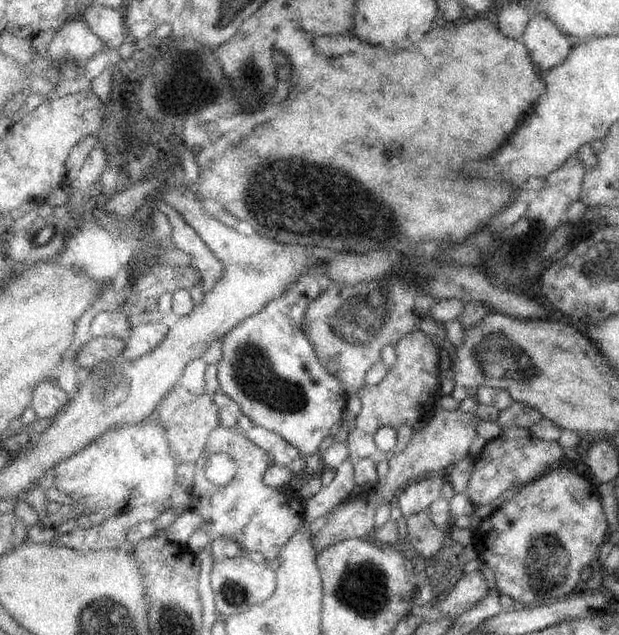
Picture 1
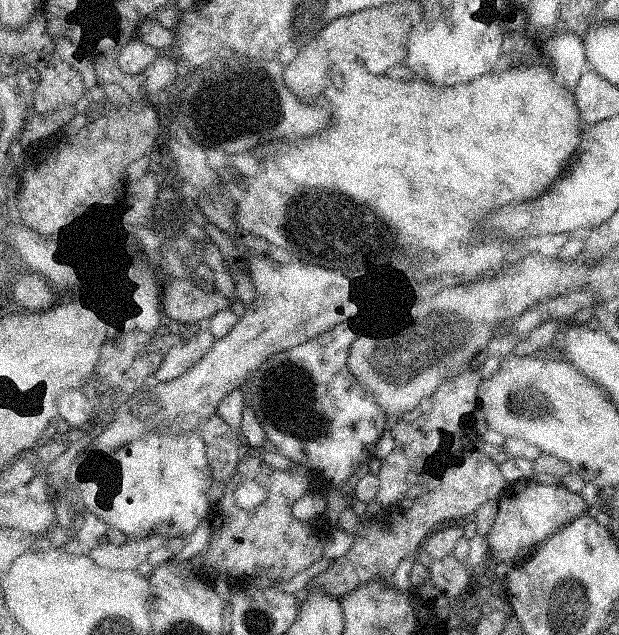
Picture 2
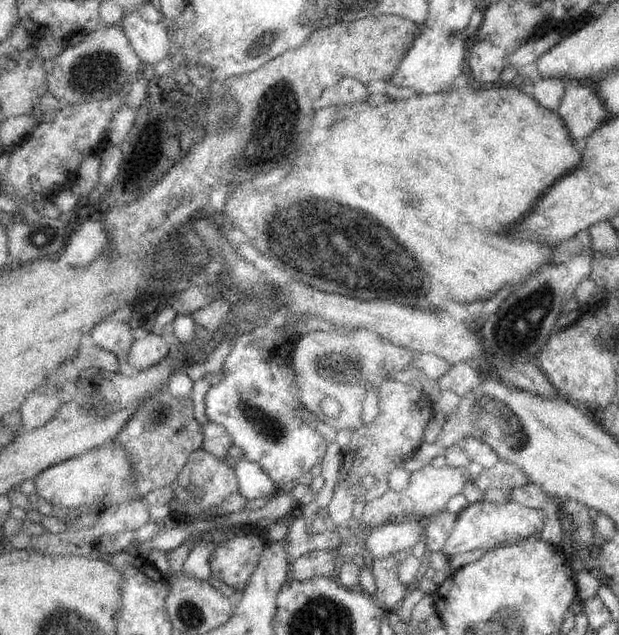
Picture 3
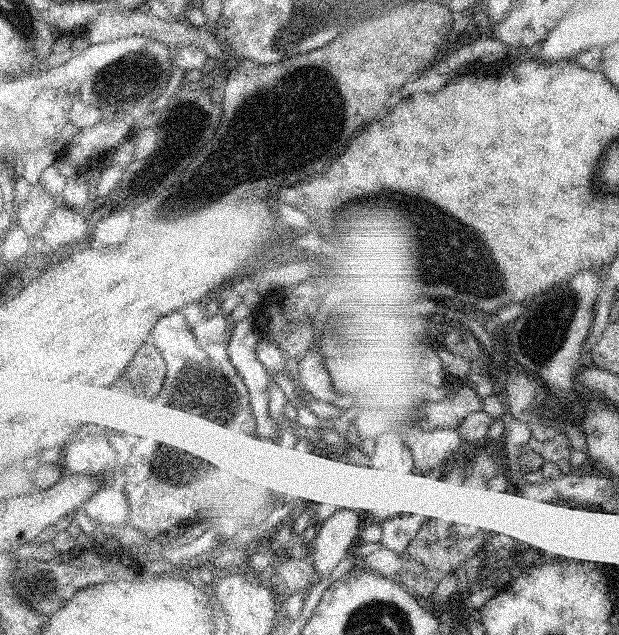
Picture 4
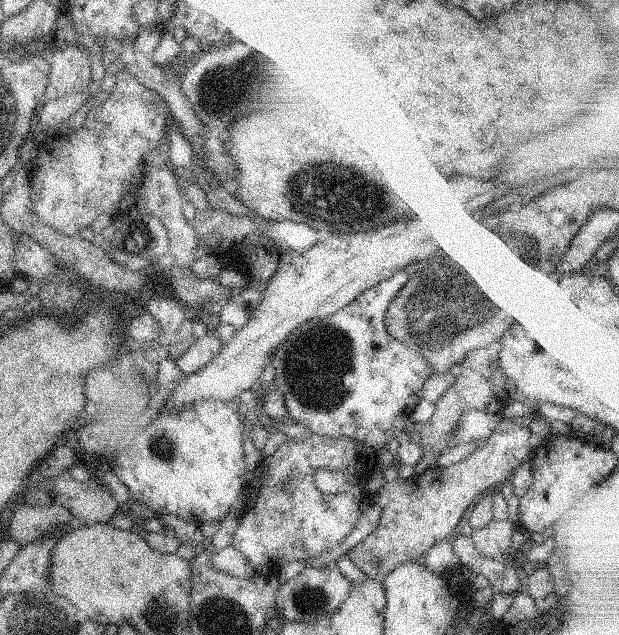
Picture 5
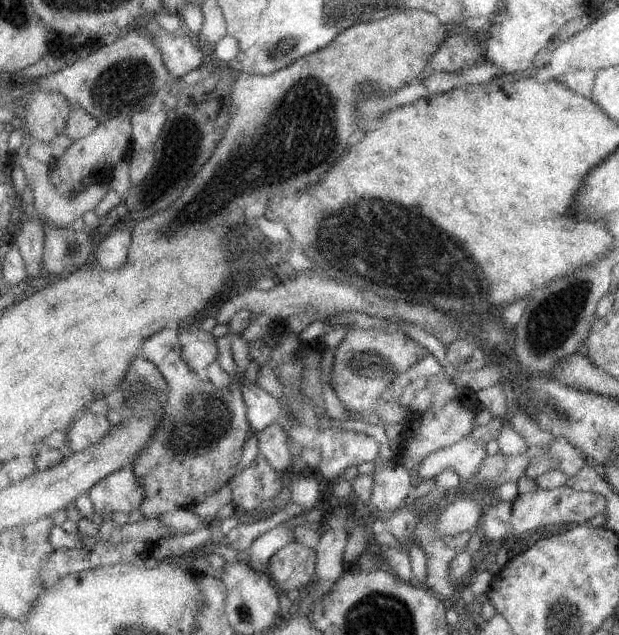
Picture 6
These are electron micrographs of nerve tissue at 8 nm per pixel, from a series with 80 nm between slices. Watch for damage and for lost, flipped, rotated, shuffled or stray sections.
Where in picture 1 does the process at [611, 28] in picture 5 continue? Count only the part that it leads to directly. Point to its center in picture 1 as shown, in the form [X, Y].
[548, 45]

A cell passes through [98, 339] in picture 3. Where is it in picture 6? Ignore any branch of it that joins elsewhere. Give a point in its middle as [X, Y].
[194, 453]

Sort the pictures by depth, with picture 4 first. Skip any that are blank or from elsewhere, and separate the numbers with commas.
4, 6, 3, 1, 2, 5

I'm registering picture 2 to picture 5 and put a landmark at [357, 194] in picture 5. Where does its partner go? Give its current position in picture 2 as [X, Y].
[338, 223]

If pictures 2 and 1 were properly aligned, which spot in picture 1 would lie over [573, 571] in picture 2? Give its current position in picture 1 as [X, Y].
[549, 521]

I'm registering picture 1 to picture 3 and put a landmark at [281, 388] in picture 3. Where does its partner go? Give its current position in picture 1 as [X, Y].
[289, 355]

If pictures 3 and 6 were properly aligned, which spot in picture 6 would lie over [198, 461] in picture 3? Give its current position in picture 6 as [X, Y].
[248, 465]

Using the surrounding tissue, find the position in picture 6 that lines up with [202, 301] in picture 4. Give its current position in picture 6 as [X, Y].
[198, 322]

